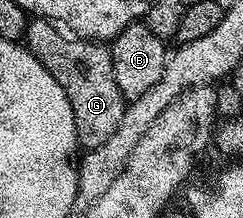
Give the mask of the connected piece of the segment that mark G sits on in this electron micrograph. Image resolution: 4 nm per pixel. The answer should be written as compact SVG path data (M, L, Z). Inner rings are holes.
M42 17L32 18L28 22L25 46L28 51L33 53L33 57L37 57L37 61L41 61L41 65L45 65L45 69L49 69L49 73L53 73L53 81L57 81L57 85L61 85L61 89L65 89L65 97L69 97L69 101L73 105L73 121L77 125L80 148L96 147L108 140L113 134L113 129L117 129L125 106L123 94L117 85L110 46L103 41L72 37L60 30L52 20Z

